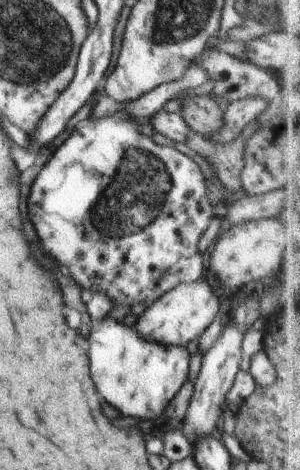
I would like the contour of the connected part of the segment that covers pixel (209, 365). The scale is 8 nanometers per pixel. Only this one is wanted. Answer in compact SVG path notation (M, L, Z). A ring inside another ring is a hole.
M231 319L231 322L220 332L220 337L214 342L214 346L202 354L200 374L194 383L194 394L181 423L182 432L192 442L192 447L196 444L196 438L210 436L216 430L220 416L223 416L226 394L232 388L234 378L240 371L242 342L245 337L240 326Z

